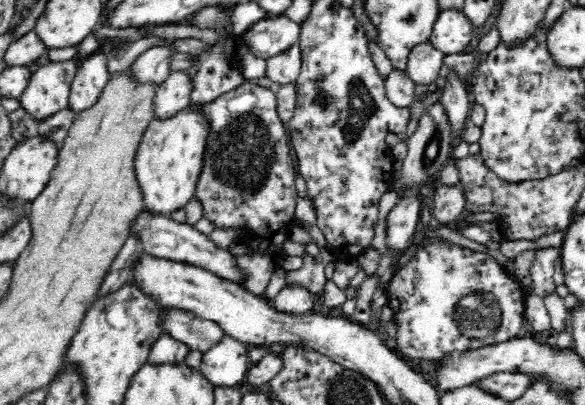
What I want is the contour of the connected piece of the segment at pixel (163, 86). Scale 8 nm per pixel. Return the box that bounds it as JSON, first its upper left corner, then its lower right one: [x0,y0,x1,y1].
[155,70,193,118]

